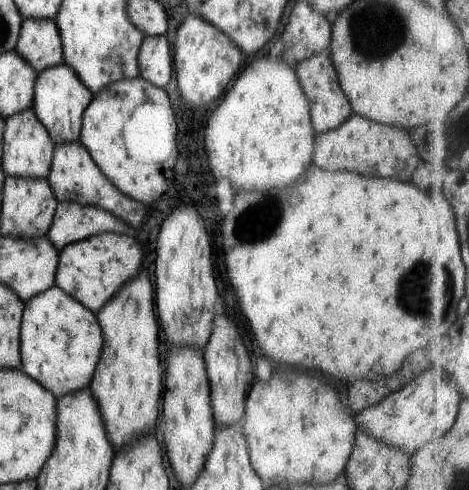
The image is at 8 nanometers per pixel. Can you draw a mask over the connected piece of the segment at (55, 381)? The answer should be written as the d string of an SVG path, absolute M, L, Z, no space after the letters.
M59 286L25 302L20 329L22 371L57 398L90 384L104 344L97 315Z

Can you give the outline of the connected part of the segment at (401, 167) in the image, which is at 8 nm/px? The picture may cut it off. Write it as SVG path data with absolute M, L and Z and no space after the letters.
M352 113L350 118L334 130L315 133L315 150L312 162L324 170L356 170L368 176L392 176L410 180L420 164L418 150L410 140L408 130L376 124L368 118Z

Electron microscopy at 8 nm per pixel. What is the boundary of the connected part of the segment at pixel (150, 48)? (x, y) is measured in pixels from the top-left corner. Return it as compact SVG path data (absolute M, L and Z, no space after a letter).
M166 36L144 38L138 52L138 68L140 77L156 86L166 86L172 80L174 61Z

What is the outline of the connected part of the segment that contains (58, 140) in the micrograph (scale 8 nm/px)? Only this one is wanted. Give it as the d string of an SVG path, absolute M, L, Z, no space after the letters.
M67 64L51 66L39 72L36 84L33 109L38 116L38 120L46 126L50 138L54 140L55 146L58 144L68 144L80 140L82 130L83 114L90 102L92 102L93 92L90 92L78 75Z

